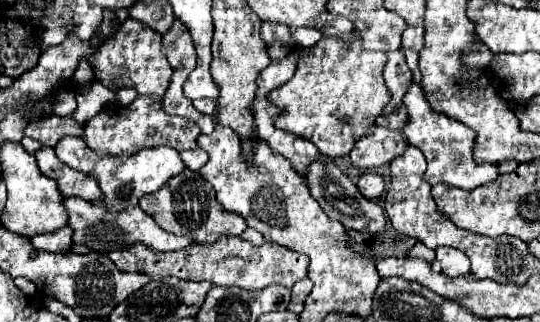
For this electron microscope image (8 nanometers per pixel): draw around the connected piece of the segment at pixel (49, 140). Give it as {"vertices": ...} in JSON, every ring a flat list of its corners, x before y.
{"vertices":[[48,116,40,118,38,122,30,122,24,128,24,136,30,136,44,146,56,146,60,142,60,136,82,136,84,126,76,122,74,118,62,116]]}

